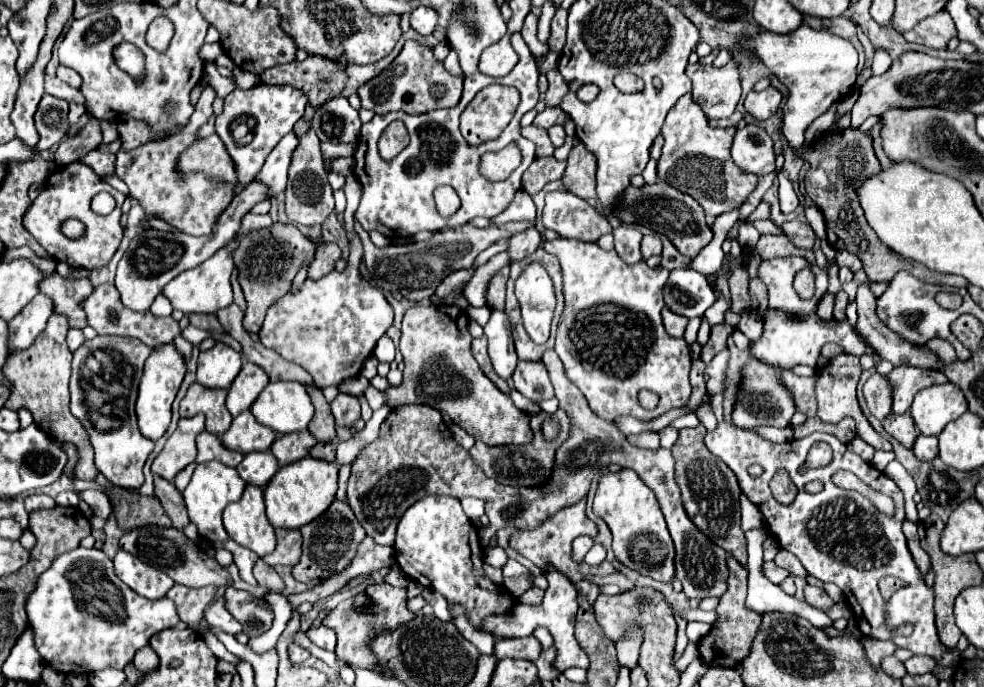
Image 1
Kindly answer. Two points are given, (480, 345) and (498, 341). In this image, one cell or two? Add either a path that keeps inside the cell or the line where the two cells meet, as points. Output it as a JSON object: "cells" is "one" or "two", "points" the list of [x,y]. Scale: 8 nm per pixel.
{"cells":"two","points":[[484,335],[486,336],[486,339],[488,339],[488,355],[490,356],[493,368],[495,369],[495,372],[503,380],[507,381]]}

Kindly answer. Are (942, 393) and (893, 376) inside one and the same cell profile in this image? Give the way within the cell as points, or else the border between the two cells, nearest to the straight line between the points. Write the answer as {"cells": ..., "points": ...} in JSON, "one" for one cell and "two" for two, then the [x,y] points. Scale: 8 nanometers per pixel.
{"cells":"two","points":[[908,413],[917,392],[929,386],[944,384],[948,381]]}

